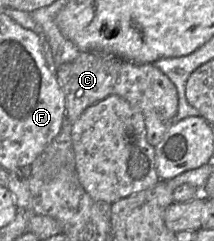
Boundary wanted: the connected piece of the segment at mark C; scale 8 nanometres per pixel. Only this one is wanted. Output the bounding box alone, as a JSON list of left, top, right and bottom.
[56,52,178,124]

